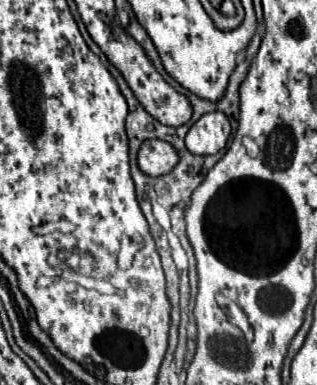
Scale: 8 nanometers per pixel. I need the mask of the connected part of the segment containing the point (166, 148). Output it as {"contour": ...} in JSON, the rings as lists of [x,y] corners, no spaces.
{"contour":[[[153,138],[153,140],[145,140],[141,144],[137,160],[139,160],[139,168],[147,176],[163,176],[177,166],[179,154],[165,140]]]}

